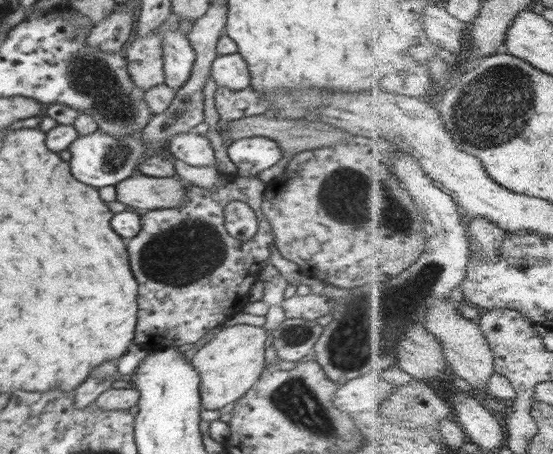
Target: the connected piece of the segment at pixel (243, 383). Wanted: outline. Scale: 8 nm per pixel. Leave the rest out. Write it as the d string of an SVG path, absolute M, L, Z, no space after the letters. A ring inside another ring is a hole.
M236 324L224 327L203 345L191 358L191 364L200 376L200 403L202 410L217 410L239 401L257 384L265 369L265 342L267 331L263 326Z

